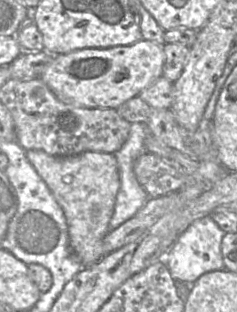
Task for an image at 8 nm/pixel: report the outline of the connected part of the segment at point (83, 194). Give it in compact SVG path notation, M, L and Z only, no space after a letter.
M39 150L26 151L25 155L62 208L68 226L70 246L83 267L100 261L104 256L103 239L110 231L109 222L120 188L115 155L86 151L70 156L53 156Z

